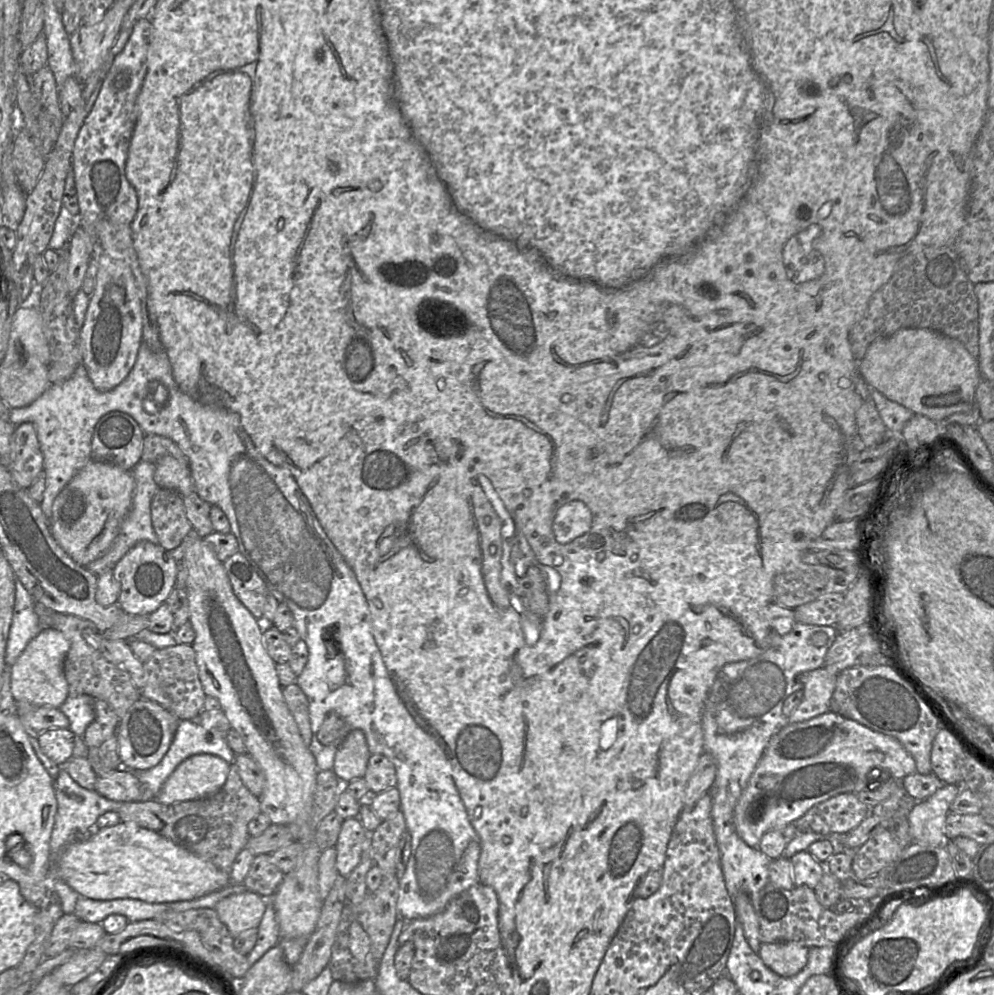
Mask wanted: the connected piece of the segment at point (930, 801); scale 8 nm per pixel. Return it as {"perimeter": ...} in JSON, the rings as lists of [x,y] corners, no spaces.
{"perimeter":[[[945,784],[925,800],[913,805],[907,816],[913,842],[946,848],[946,844],[952,841],[944,834],[946,817],[962,788],[962,785]]]}

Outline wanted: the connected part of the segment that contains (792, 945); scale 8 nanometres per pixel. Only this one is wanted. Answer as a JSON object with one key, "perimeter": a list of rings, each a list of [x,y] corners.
{"perimeter":[[[796,942],[761,943],[759,956],[764,964],[782,977],[798,974],[807,964],[809,947]]]}

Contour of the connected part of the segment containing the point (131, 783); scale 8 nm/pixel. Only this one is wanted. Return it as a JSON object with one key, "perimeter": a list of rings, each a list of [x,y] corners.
{"perimeter":[[[113,770],[97,777],[95,791],[117,802],[141,802],[144,791],[135,773],[129,770]]]}

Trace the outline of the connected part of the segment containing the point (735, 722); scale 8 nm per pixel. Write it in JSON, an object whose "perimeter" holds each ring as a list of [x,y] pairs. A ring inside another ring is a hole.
{"perimeter":[[[796,622],[791,631],[785,635],[771,630],[769,644],[761,654],[748,660],[724,665],[718,672],[709,691],[702,716],[702,729],[705,752],[713,756],[717,765],[716,777],[708,793],[712,798],[713,828],[720,852],[720,861],[725,882],[729,882],[729,875],[731,875],[731,868],[727,856],[728,838],[730,835],[731,842],[735,838],[731,836],[731,825],[733,825],[732,809],[737,803],[737,797],[745,785],[747,785],[770,738],[784,724],[782,713],[784,701],[792,693],[803,690],[803,685],[795,680],[796,676],[800,673],[812,671],[824,666],[825,656],[837,635],[838,631],[835,626],[810,625],[800,622]],[[819,632],[827,635],[827,642],[825,645],[815,646],[812,643],[812,635]]]}

